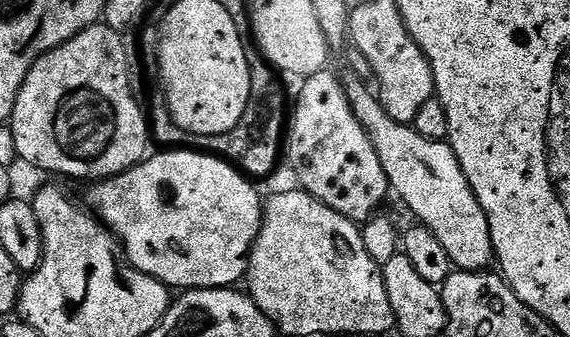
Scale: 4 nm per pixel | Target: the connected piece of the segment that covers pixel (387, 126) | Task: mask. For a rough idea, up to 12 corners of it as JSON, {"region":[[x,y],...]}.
{"region":[[343,85],[389,188],[453,268],[494,259],[486,213],[447,142]]}

